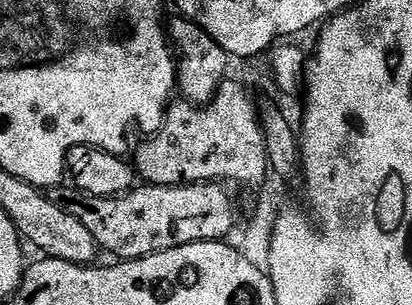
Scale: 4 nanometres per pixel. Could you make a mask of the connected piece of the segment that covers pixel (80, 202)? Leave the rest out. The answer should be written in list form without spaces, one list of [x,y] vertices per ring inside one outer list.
[[[220,182],[203,184],[175,184],[162,186],[148,184],[136,186],[123,195],[95,197],[75,186],[47,189],[46,195],[70,218],[78,218],[90,234],[94,234],[97,245],[104,248],[117,261],[137,260],[162,250],[174,250],[194,242],[224,240],[232,228],[237,227],[236,204]]]

